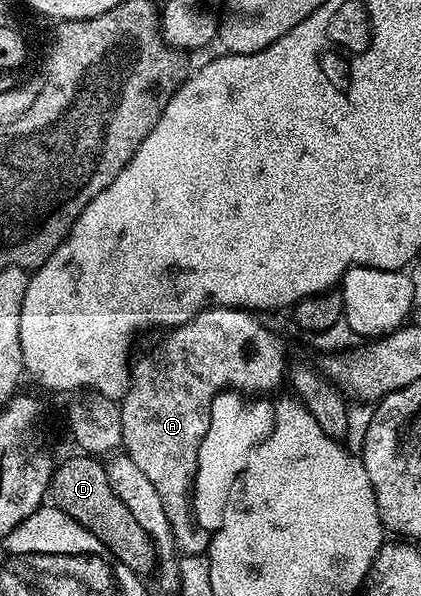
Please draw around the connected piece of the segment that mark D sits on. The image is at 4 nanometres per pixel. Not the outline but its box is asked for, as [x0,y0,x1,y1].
[50,454,158,577]

